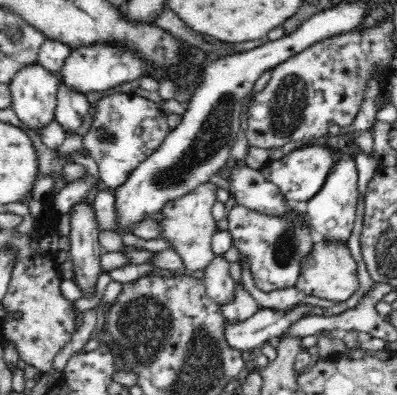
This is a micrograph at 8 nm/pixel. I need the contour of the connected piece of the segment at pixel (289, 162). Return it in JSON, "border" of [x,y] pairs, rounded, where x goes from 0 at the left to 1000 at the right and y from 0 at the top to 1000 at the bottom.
{"border":[[[819,359],[811,370],[773,367],[728,385],[723,395],[705,405],[673,415],[657,433],[673,453],[698,468],[718,506],[773,511],[814,476],[824,448],[829,448],[834,430],[839,430],[839,420],[864,400],[864,390],[856,380],[829,375]]]}

